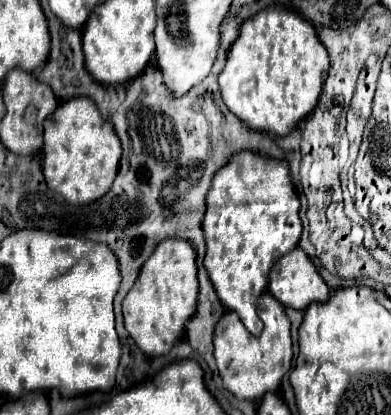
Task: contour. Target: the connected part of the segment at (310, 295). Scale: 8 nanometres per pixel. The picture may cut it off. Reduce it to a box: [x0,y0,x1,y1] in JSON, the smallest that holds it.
[269,248,331,312]

